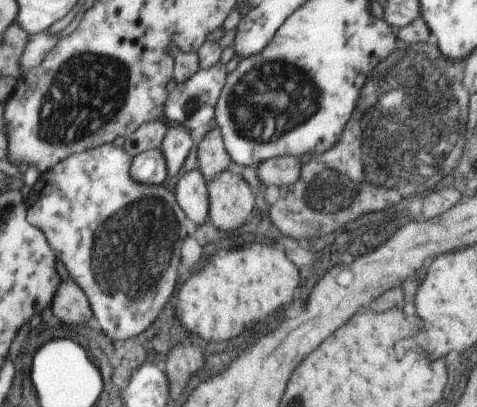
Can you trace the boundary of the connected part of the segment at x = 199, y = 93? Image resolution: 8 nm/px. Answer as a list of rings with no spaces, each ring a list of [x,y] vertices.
[[[219,63],[212,68],[199,69],[185,83],[175,84],[167,100],[163,119],[168,124],[187,126],[190,130],[200,130],[215,118],[215,106],[226,80],[225,66]]]

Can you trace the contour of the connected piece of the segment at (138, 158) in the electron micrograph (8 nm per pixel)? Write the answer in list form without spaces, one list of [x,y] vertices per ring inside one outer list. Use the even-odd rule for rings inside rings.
[[[152,149],[134,156],[131,166],[134,180],[145,185],[161,185],[168,175],[167,162],[161,149]]]

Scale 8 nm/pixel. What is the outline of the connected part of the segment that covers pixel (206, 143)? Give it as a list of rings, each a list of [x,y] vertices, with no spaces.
[[[216,126],[204,135],[197,147],[197,169],[206,182],[210,182],[233,165],[234,162],[226,152],[220,129]]]

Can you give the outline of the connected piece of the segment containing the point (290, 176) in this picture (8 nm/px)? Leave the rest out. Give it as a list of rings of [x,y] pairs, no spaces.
[[[286,155],[264,161],[257,169],[257,175],[262,185],[268,186],[290,186],[294,184],[301,175],[300,158]]]

